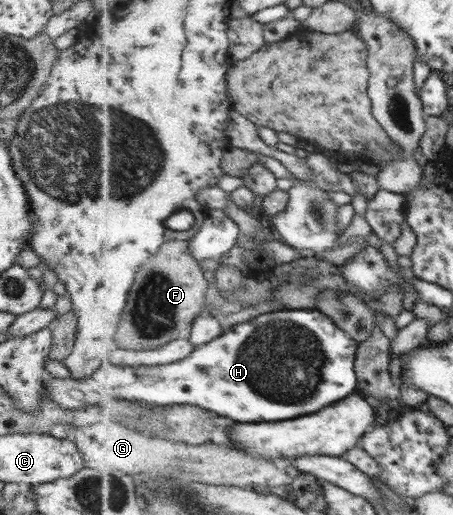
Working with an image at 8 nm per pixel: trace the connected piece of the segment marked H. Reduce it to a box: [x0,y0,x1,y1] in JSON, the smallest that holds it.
[42,309,359,423]

